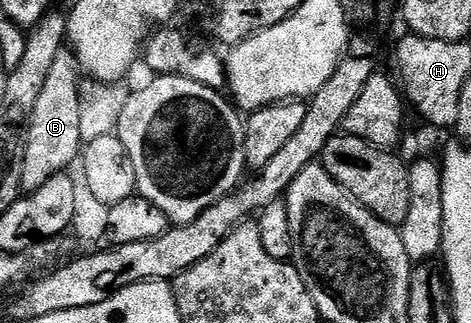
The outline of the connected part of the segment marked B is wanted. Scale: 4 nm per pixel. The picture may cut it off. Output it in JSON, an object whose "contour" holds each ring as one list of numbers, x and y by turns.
{"contour":[[65,50,54,58,54,67,51,68,46,83,42,85,42,91,38,94,38,103,34,106,34,114,30,114,28,133,24,139,24,157,22,158,22,178,20,179,21,193,27,194,39,190,50,178,59,176,69,171,72,163,77,163,82,152,82,145,85,143,80,129,80,106,82,89,80,90,82,73,80,64,71,51]]}

